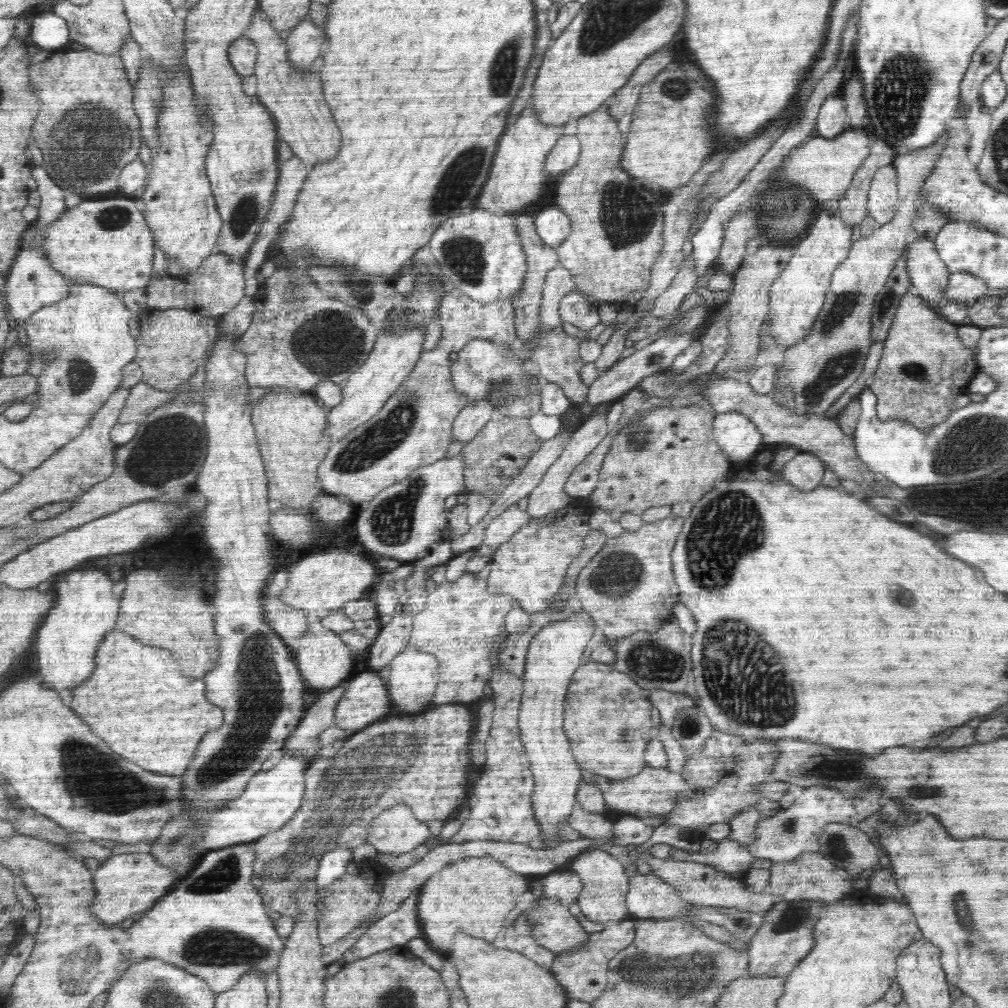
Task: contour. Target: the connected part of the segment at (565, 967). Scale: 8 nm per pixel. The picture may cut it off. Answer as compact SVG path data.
M633 918L610 923L605 930L590 933L588 942L581 947L555 955L549 971L556 977L569 1000L580 1000L591 1004L602 996L602 992L606 990L609 962L618 952L632 944L635 934L636 926Z

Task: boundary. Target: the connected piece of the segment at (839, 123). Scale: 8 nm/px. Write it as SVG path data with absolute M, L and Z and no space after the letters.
M837 92L828 95L826 102L822 102L819 112L814 132L824 138L833 139L851 126L844 99L839 97Z

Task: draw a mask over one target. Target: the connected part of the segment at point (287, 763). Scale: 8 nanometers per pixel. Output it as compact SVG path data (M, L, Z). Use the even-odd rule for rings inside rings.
M285 754L279 763L268 772L258 772L246 792L236 800L228 800L226 808L216 810L212 816L202 816L196 827L202 829L202 838L194 844L201 853L226 848L226 846L252 842L266 836L272 830L282 828L294 812L300 808L305 792L305 770L308 765L294 755ZM204 822L208 822L204 826Z

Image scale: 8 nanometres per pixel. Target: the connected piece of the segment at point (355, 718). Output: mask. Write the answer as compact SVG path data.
M378 672L358 673L347 680L346 692L334 710L334 724L344 730L362 730L391 715L391 703Z

